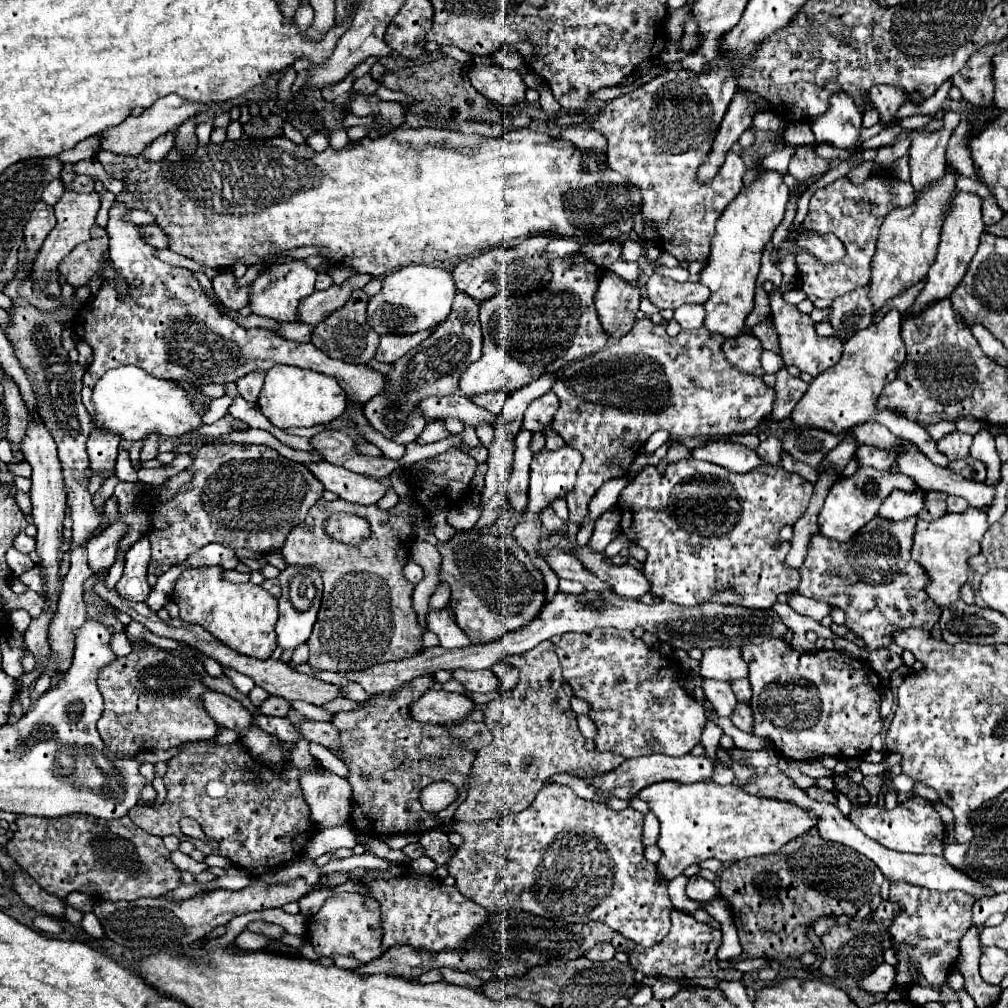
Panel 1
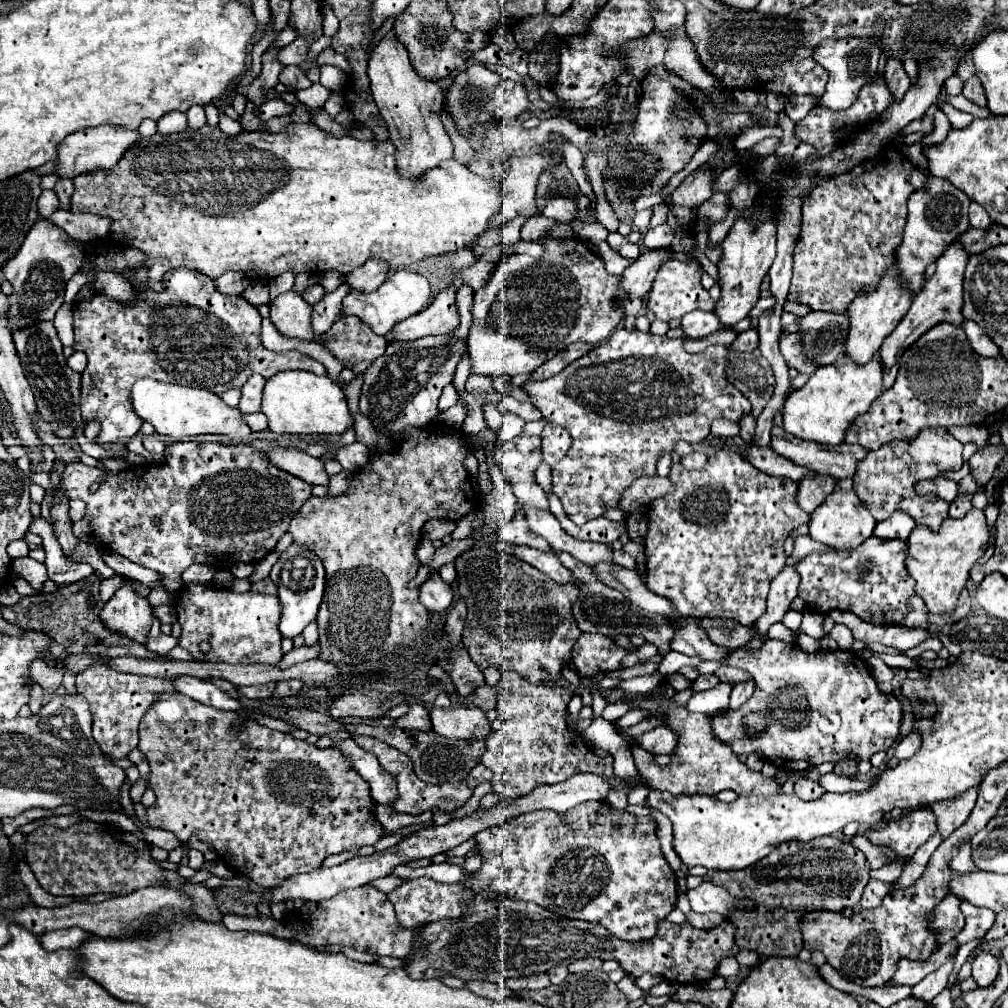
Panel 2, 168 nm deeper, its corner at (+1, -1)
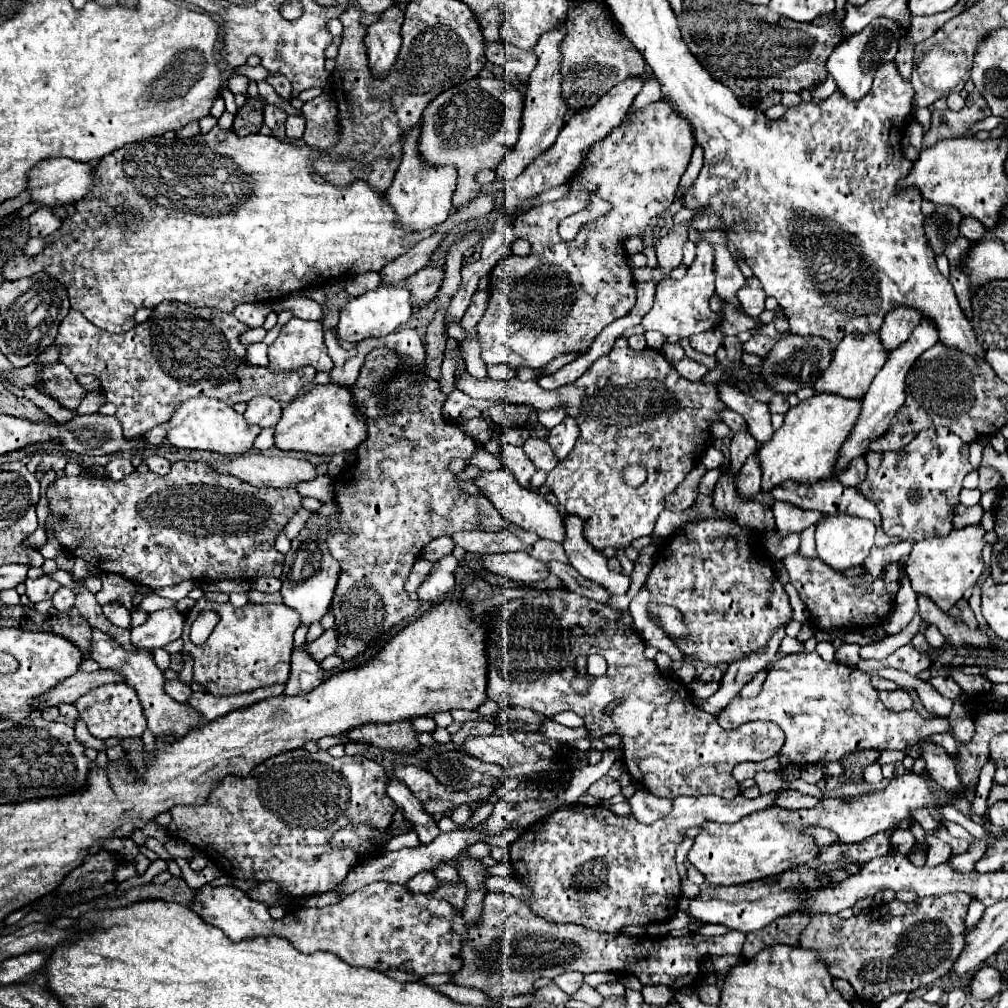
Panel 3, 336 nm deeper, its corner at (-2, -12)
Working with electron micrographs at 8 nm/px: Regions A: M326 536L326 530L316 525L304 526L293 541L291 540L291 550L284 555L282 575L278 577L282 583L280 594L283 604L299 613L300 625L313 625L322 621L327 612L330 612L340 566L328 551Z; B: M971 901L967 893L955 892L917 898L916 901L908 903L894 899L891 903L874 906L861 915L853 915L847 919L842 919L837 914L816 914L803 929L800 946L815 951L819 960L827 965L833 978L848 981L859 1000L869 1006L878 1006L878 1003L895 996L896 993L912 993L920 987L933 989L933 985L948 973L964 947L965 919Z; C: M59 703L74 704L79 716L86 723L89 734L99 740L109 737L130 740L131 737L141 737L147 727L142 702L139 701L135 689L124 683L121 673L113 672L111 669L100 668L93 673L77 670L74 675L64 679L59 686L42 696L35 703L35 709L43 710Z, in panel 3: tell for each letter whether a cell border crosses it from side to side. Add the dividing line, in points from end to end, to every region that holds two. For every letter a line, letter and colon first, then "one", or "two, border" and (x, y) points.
A: one
B: one
C: two, border (123, 682), (108, 682), (93, 687), (73, 703)

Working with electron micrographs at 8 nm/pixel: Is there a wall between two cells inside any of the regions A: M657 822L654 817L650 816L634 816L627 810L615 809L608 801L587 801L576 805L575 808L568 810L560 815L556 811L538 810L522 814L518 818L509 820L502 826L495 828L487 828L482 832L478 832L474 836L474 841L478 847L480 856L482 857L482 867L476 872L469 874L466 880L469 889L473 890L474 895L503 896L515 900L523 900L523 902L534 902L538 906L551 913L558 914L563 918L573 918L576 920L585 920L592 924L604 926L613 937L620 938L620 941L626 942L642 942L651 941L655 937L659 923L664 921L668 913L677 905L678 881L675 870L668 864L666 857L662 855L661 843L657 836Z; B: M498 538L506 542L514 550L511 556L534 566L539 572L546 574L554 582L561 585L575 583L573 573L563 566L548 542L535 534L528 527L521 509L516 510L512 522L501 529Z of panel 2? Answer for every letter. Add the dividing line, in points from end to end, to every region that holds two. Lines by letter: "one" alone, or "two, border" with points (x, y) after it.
A: one
B: two, border (511, 546), (522, 544), (553, 552)

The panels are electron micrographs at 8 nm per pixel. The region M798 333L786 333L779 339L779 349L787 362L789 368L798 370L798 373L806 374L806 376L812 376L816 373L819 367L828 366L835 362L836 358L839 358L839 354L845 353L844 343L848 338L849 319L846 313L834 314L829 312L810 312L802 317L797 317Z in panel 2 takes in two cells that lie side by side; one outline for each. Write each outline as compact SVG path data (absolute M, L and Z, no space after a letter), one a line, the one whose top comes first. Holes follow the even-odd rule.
M810 312L797 317L798 333L803 339L803 353L816 366L824 367L845 353L849 319L846 313Z
M786 333L779 339L779 349L789 368L794 368L798 370L798 373L806 374L806 376L810 377L816 373L819 366L816 366L815 362L812 362L803 353L802 341L803 339L800 338L799 333Z

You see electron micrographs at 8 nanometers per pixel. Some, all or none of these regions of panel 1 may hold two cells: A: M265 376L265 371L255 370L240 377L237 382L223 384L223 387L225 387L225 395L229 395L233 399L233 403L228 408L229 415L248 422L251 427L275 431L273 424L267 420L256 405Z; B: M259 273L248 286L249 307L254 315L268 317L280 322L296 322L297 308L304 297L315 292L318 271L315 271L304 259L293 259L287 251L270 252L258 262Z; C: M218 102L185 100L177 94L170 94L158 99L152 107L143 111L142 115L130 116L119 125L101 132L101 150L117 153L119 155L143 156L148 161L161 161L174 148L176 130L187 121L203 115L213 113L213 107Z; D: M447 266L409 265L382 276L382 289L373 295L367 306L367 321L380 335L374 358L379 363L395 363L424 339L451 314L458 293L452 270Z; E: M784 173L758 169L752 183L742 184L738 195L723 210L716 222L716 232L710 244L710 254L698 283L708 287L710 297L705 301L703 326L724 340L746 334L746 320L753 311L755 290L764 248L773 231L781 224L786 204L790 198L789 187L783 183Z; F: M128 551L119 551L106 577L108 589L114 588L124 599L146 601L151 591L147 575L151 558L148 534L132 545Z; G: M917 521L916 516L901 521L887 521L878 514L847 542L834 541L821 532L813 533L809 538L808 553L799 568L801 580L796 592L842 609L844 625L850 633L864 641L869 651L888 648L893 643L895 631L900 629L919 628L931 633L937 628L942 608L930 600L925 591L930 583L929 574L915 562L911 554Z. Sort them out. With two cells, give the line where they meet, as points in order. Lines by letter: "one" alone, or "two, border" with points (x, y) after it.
A: two, border (236, 382), (237, 391), (245, 399), (255, 402)
B: one
C: two, border (175, 131), (171, 130), (157, 136), (140, 155)
D: two, border (433, 328), (429, 327), (411, 334), (385, 333), (380, 336)
E: one
F: two, border (127, 551), (124, 554), (122, 574), (114, 588)
G: one

